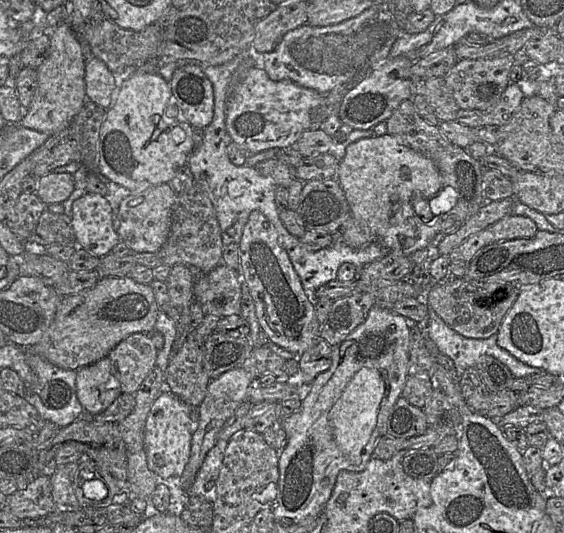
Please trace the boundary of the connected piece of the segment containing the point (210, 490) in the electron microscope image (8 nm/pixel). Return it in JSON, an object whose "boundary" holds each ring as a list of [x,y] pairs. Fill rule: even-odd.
{"boundary":[[[218,439],[214,447],[207,453],[194,483],[186,491],[188,496],[201,496],[214,503],[217,498],[217,480],[227,445],[226,440]]]}

